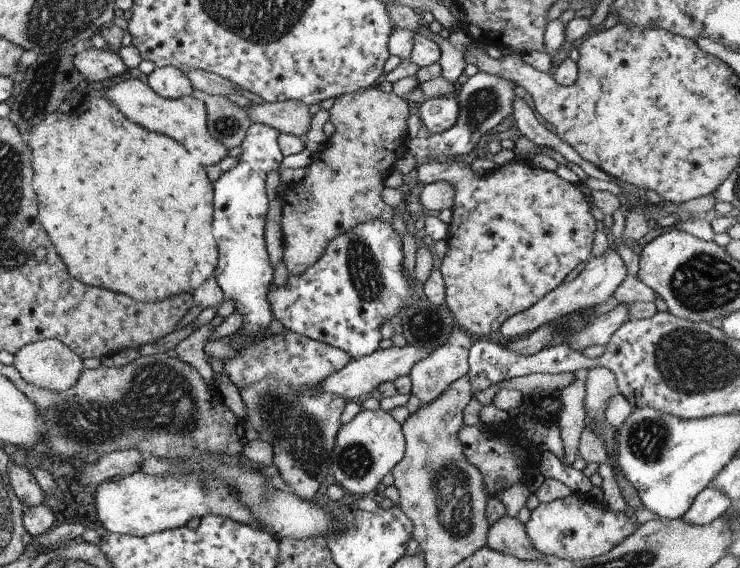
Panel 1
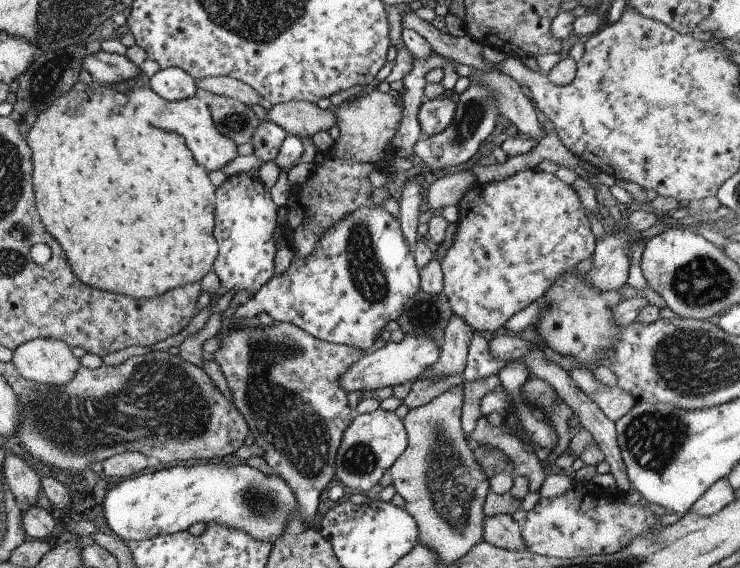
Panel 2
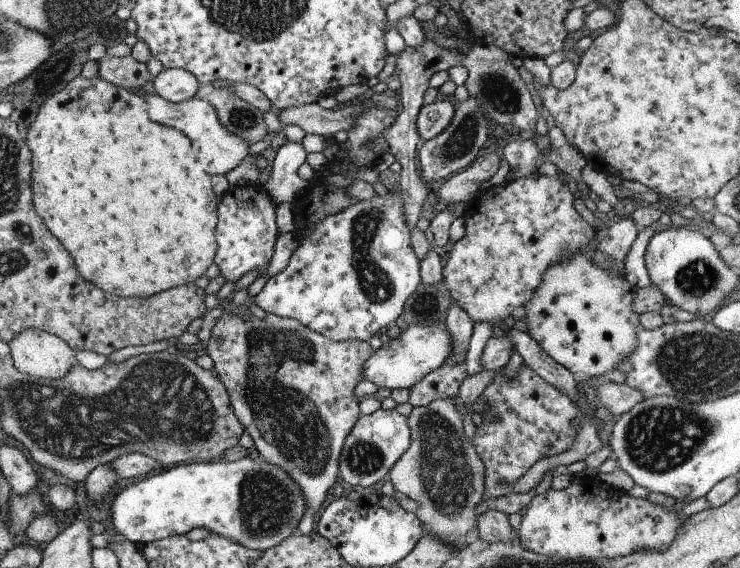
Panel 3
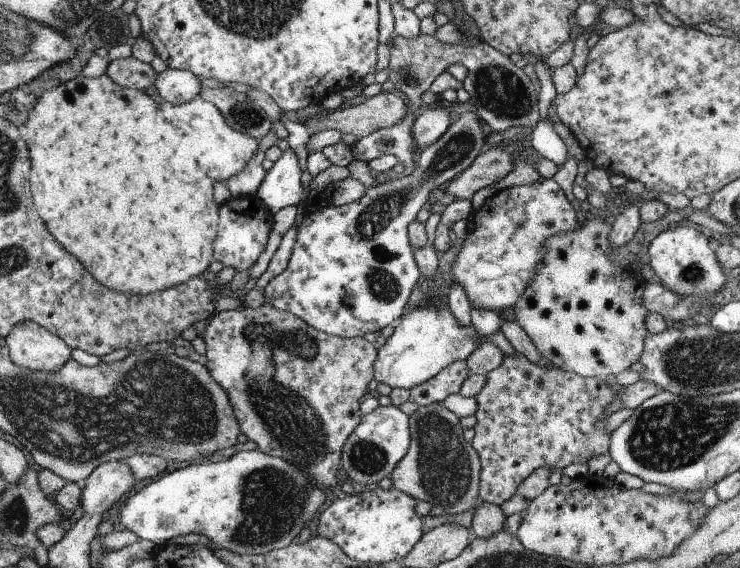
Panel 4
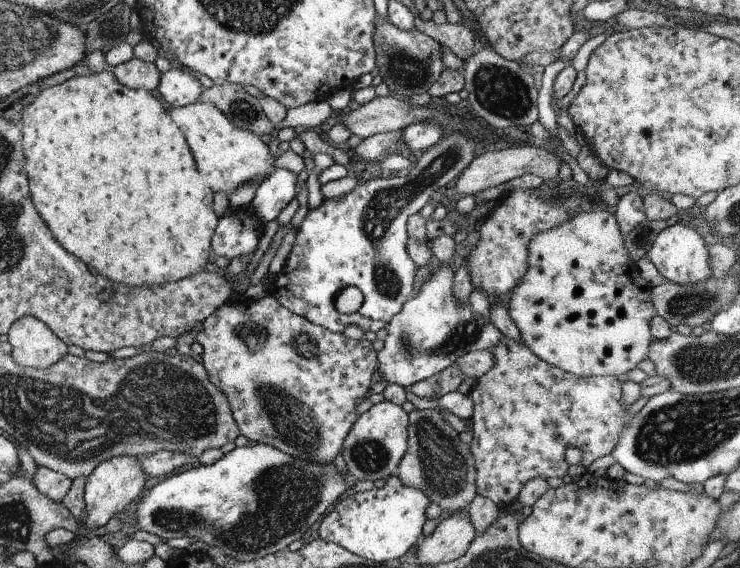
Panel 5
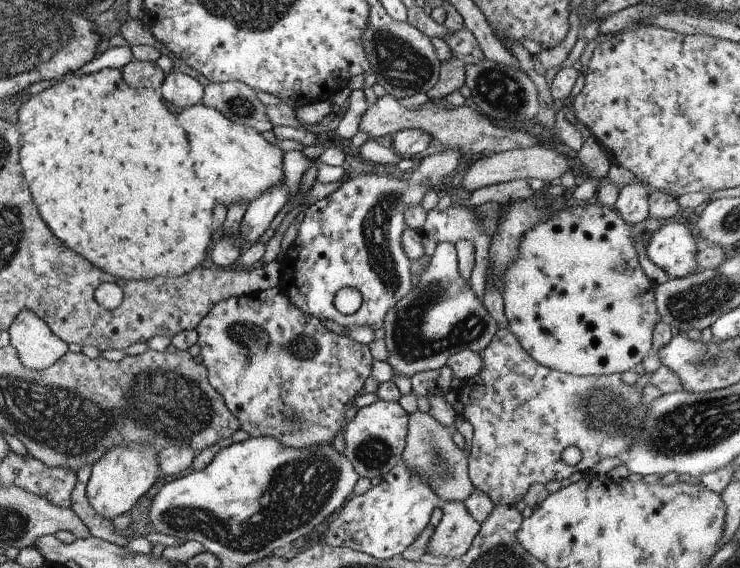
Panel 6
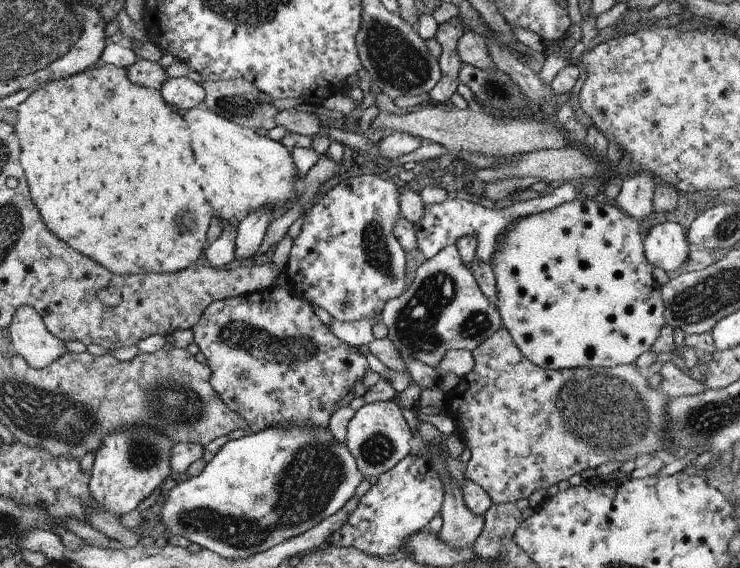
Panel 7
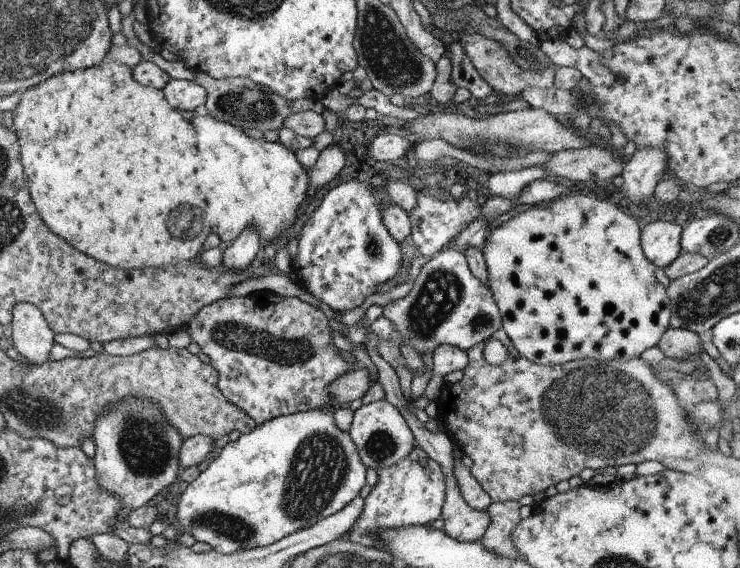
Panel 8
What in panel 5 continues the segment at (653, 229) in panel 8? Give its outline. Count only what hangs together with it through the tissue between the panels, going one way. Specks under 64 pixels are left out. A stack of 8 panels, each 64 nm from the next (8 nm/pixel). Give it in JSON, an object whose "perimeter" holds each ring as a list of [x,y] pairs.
{"perimeter":[[[676,222],[663,228],[650,244],[646,257],[667,282],[689,286],[713,276],[711,266],[709,266],[707,246],[697,234],[696,229],[689,224]]]}

